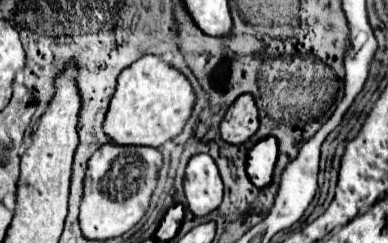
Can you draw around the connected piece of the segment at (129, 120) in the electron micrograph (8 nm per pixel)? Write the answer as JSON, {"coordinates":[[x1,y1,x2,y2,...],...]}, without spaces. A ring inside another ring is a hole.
{"coordinates":[[142,56,118,76,116,92,110,100,104,132,118,146,152,146,160,148,166,140,178,136,190,118,194,92,190,82,158,56]]}

